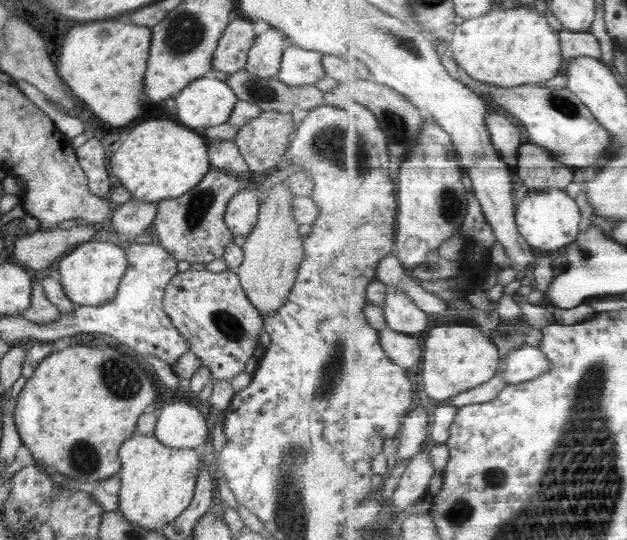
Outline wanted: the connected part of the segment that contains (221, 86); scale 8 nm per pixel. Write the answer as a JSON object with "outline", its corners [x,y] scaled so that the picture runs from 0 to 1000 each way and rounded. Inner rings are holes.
{"outline":[[[335,139],[305,150],[279,181],[282,209],[278,219],[295,235],[309,241],[343,235],[362,226],[375,193],[381,185],[357,150]]]}

